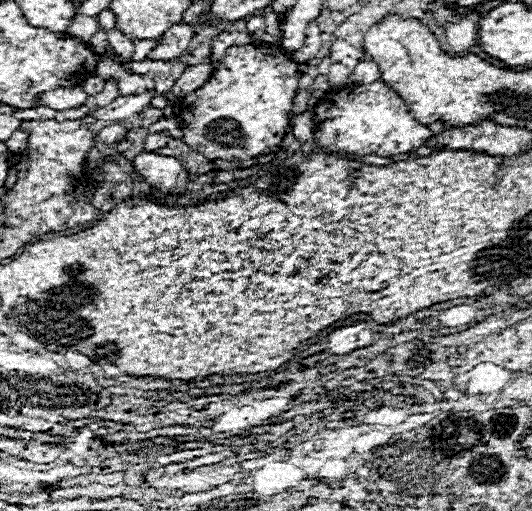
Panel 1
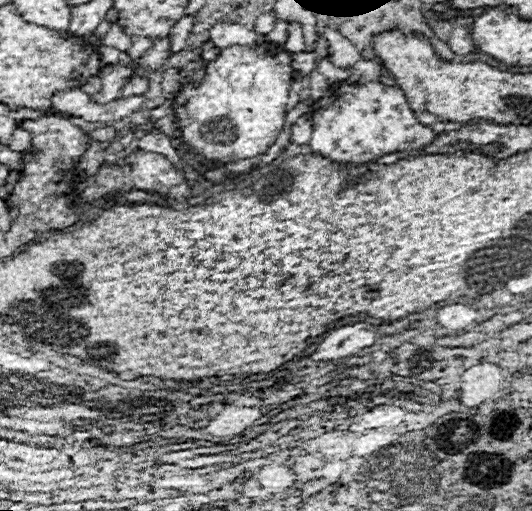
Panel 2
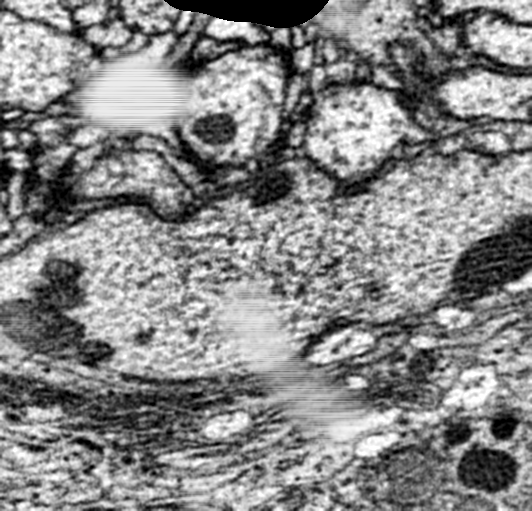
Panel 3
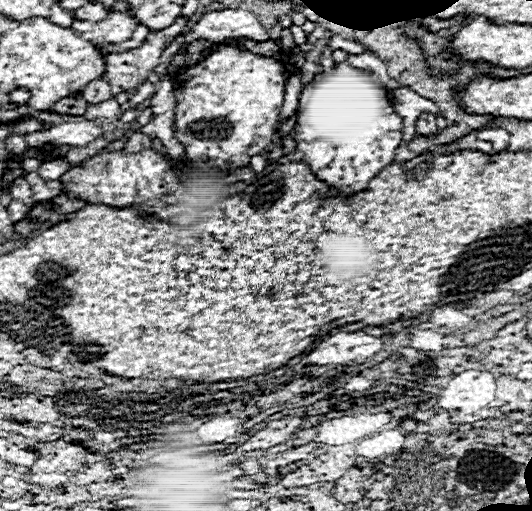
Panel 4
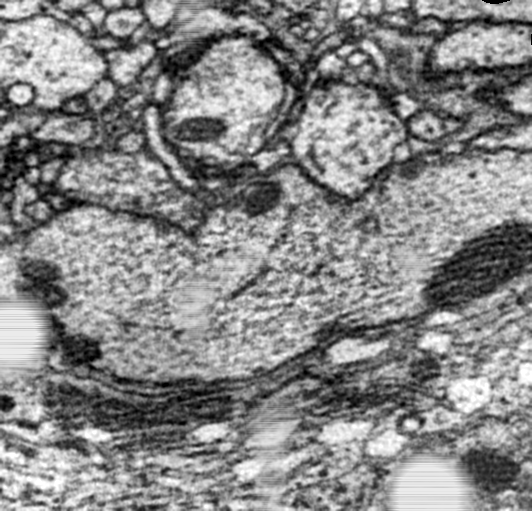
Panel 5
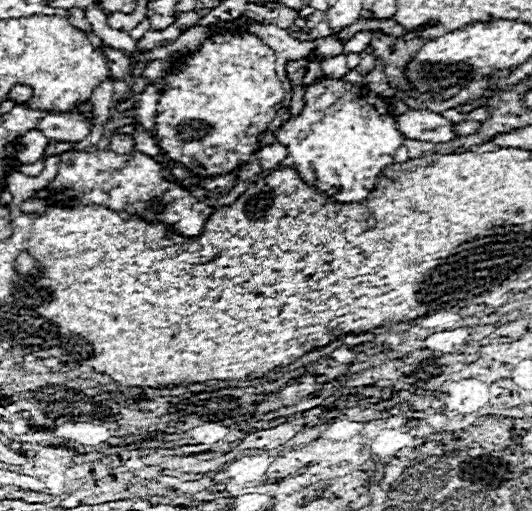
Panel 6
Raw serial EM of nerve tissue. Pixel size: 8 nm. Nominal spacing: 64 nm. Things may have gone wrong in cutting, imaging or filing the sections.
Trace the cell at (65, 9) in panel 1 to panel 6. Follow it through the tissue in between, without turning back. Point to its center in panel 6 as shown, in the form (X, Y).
(7, 0)

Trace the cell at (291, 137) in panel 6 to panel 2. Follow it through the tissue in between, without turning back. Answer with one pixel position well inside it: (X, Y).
(351, 126)

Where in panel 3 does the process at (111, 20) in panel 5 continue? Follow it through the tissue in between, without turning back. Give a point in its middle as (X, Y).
(116, 34)

